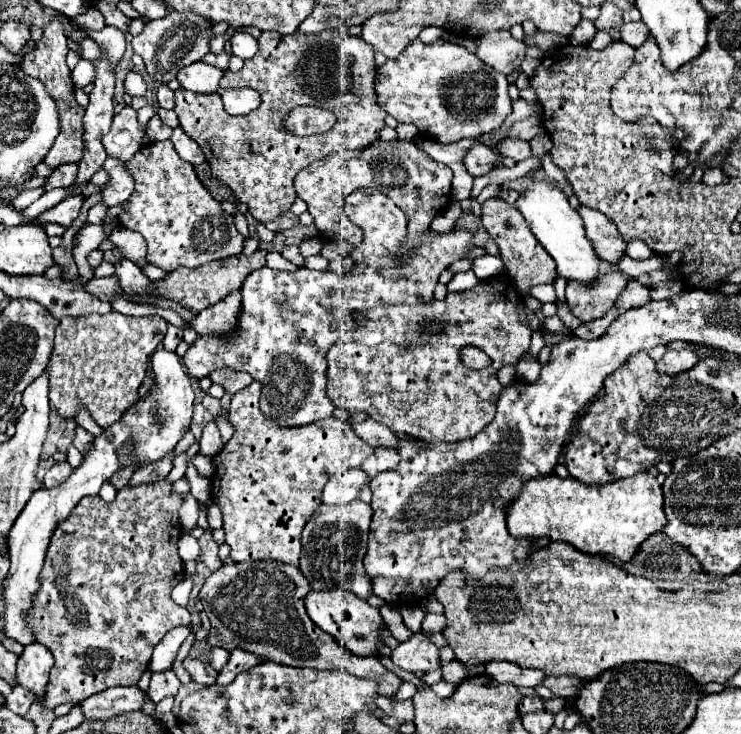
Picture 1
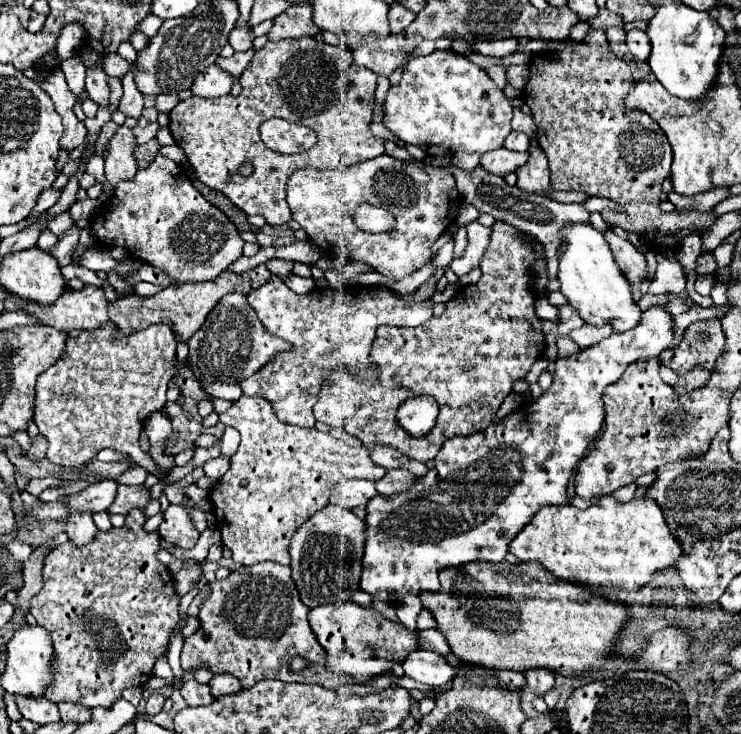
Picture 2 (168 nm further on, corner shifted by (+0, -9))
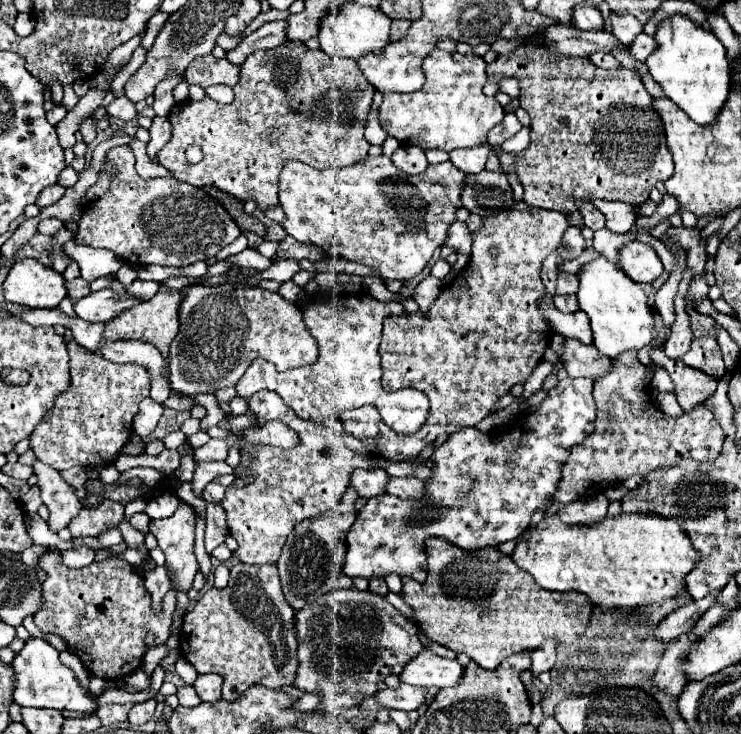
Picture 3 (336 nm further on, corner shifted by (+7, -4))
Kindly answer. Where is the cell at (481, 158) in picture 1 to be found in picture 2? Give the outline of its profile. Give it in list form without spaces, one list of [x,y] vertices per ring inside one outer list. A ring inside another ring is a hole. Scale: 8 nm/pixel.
[[[478,165],[478,177],[468,175],[466,183],[458,183],[458,191],[460,191],[462,199],[466,203],[472,203],[480,213],[488,213],[496,221],[506,221],[506,223],[534,235],[544,245],[544,249],[550,249],[550,245],[552,245],[552,249],[558,249],[558,229],[564,223],[590,223],[588,221],[590,213],[582,205],[578,205],[578,203],[564,205],[564,203],[556,203],[542,195],[520,191],[518,187],[506,185],[502,177],[486,173],[486,169],[482,169],[480,165]]]

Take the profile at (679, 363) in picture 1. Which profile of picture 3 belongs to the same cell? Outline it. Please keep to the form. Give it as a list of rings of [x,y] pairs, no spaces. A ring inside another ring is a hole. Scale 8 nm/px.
[[[657,350],[653,354],[653,360],[657,364],[661,364],[669,372],[669,376],[673,378],[673,382],[675,382],[675,398],[677,398],[679,406],[685,412],[691,412],[693,408],[697,408],[709,396],[715,394],[717,382],[711,376],[683,364],[681,360],[667,358],[661,350]]]

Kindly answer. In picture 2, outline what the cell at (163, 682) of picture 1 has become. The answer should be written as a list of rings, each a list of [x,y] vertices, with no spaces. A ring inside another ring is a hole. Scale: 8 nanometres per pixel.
[[[152,693],[148,699],[146,699],[146,715],[156,715],[156,713],[160,713],[162,711],[162,707],[164,707],[164,701],[166,701],[166,697],[162,695],[162,693]]]

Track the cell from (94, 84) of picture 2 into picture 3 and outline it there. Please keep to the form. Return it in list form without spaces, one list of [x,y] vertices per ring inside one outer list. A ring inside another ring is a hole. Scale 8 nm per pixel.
[[[93,118],[83,120],[83,122],[81,122],[81,126],[79,126],[79,132],[81,132],[81,136],[83,136],[83,142],[85,142],[85,144],[93,142],[93,140],[95,140],[95,136],[97,136],[97,126],[93,124]]]

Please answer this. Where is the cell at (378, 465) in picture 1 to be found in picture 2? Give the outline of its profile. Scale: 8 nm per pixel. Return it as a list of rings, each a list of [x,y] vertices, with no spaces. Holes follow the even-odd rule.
[[[388,469],[386,475],[376,483],[376,491],[380,495],[396,495],[408,491],[414,479],[416,477],[408,469]]]

